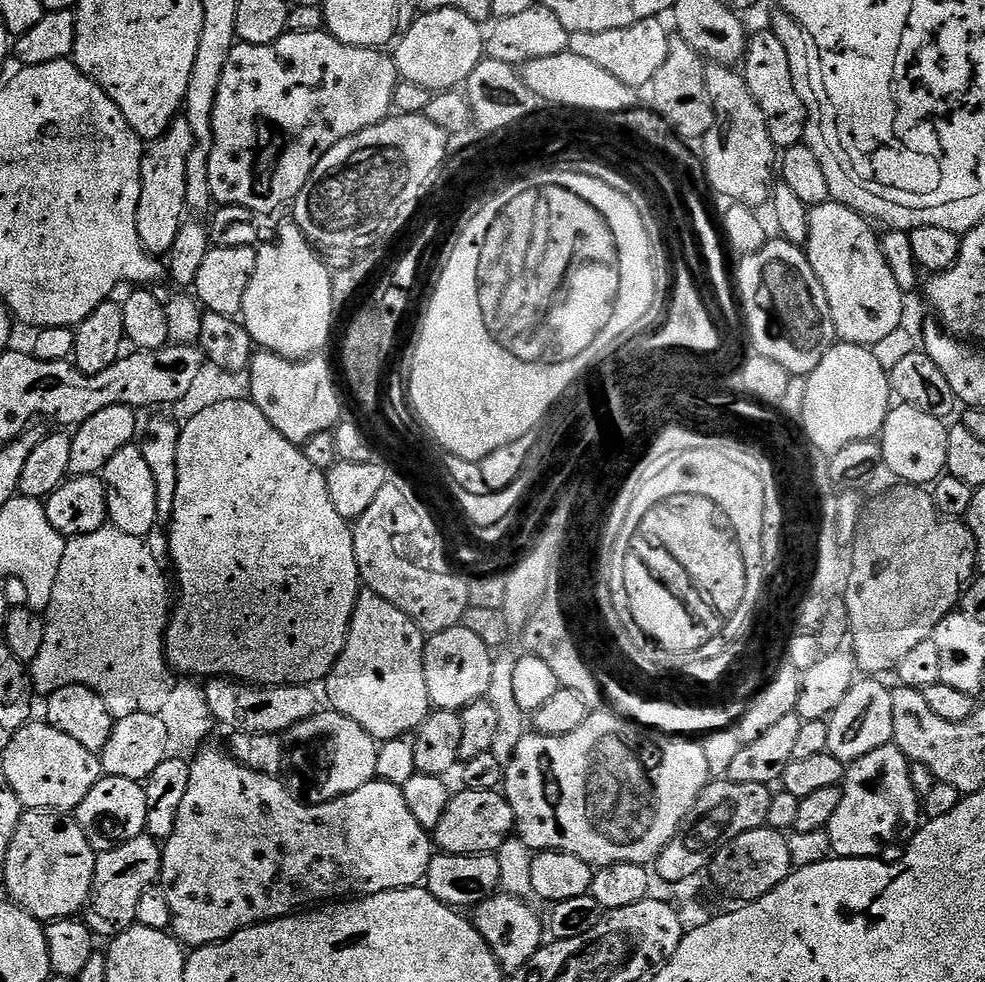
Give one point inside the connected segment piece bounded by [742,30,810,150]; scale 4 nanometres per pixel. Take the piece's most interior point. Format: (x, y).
(766, 70)

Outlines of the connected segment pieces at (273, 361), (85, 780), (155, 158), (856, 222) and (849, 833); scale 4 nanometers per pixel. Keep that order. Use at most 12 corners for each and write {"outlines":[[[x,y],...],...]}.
{"outlines":[[[260,350],[252,403],[291,444],[341,421],[324,358]],[[25,724],[2,774],[25,809],[71,813],[100,757],[53,724]],[[190,122],[147,145],[138,238],[167,257],[186,213]],[[859,212],[808,213],[806,255],[845,344],[905,323],[905,293]],[[906,752],[847,765],[826,829],[837,857],[879,857],[921,823]]]}

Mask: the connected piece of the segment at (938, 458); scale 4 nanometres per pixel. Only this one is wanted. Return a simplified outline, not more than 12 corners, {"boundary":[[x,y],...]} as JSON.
{"boundary":[[903,402],[878,443],[905,485],[932,486],[948,466],[948,428]]}

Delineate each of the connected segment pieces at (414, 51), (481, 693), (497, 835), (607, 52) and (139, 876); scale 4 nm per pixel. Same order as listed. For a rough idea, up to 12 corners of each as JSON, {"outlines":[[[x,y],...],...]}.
{"outlines":[[[420,14],[394,44],[399,79],[433,94],[486,56],[477,20]],[[463,626],[424,646],[433,709],[460,712],[490,690],[493,649]],[[464,788],[434,830],[450,854],[495,854],[513,835],[499,791]],[[660,18],[574,32],[568,51],[644,90],[666,62]],[[147,834],[97,855],[86,923],[115,938],[159,881]]]}

